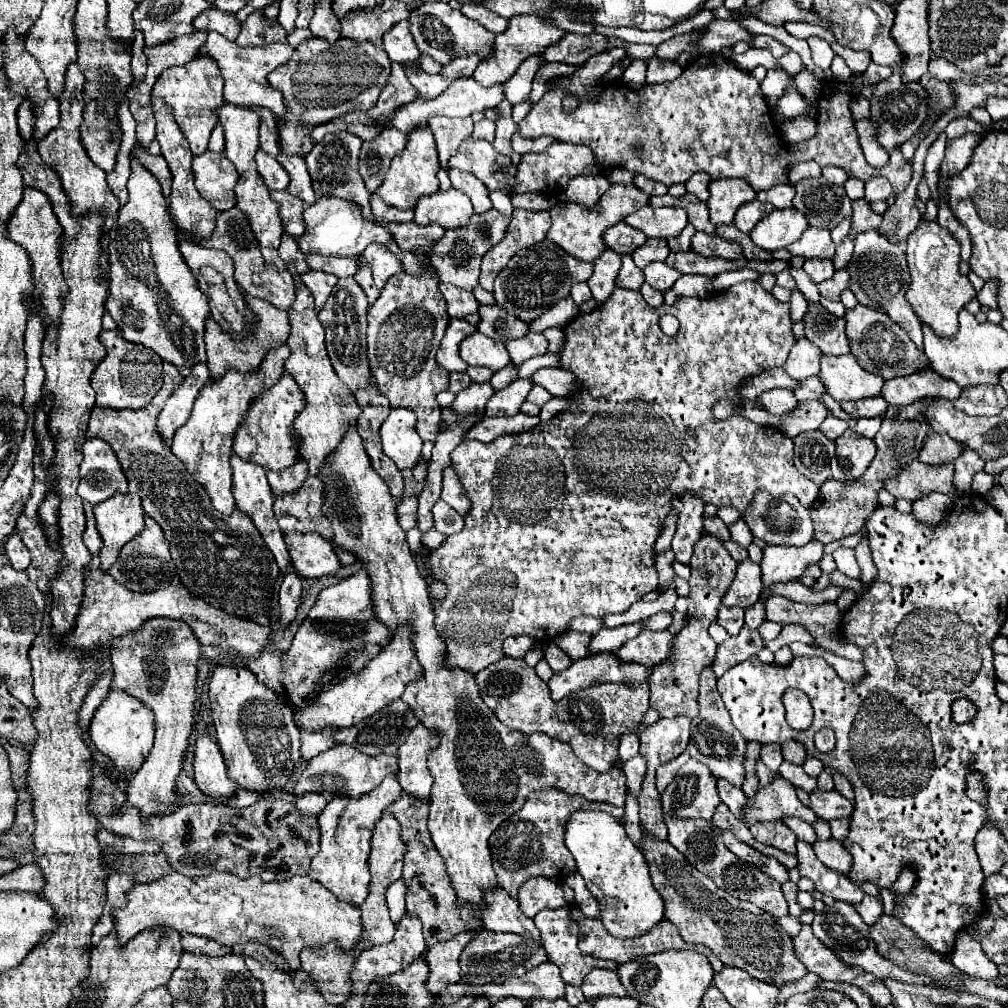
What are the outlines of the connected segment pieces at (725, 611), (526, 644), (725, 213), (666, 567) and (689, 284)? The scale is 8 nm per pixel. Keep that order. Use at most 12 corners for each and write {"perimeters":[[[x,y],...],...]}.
{"perimeters":[[[722,604],[718,624],[730,636],[744,626],[744,610]],[[528,636],[504,640],[504,652],[512,658],[524,658],[534,640]],[[744,178],[710,182],[712,224],[732,224],[756,192]],[[672,550],[656,556],[660,592],[674,588]],[[680,276],[664,294],[666,304],[680,296],[704,298],[714,292],[708,276]]]}

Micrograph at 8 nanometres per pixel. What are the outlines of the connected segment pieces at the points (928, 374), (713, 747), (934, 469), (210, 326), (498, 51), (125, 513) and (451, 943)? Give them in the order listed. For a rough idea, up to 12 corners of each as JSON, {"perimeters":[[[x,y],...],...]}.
{"perimeters":[[[934,370],[892,378],[888,404],[912,404],[924,396],[956,400],[962,388]],[[712,668],[700,674],[700,714],[686,750],[740,788],[746,740]],[[914,460],[884,488],[910,502],[928,492],[954,494],[954,464]],[[244,290],[256,314],[242,340],[206,318],[208,370],[216,380],[228,366],[252,372],[268,348],[288,338],[284,310]],[[522,14],[496,36],[492,54],[472,78],[504,84],[532,54],[566,32],[546,18]],[[136,494],[96,504],[104,540],[100,570],[116,562],[122,546],[144,528]],[[472,934],[424,950],[426,990],[440,994],[460,980],[458,956]]]}

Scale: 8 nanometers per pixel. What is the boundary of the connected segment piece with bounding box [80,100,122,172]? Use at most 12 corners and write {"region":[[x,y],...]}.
{"region":[[86,102],[82,140],[104,172],[116,166],[120,128],[110,134],[108,114]]}

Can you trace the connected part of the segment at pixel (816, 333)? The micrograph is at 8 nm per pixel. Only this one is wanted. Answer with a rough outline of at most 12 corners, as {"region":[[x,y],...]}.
{"region":[[810,306],[806,338],[824,354],[848,354],[844,320]]}

